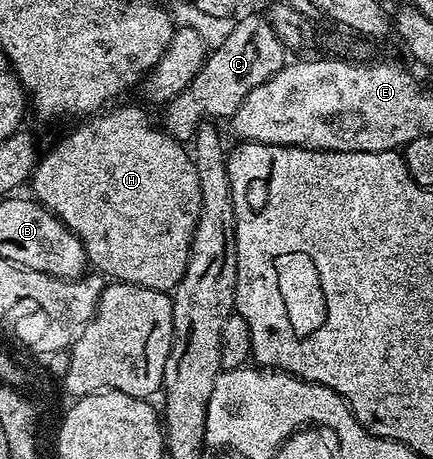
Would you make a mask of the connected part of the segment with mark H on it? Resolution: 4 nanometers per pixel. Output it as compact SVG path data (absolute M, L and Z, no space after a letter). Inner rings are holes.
M113 107L106 115L97 115L86 123L78 125L74 131L69 131L49 152L42 154L37 160L37 167L31 176L32 198L41 203L52 215L63 223L79 239L85 250L85 258L93 263L102 276L122 283L143 285L147 289L155 289L166 293L172 292L179 285L183 273L187 269L189 250L193 244L193 234L201 212L201 193L199 191L199 176L195 173L193 156L176 139L170 137L160 126L153 127L149 115L141 107Z

